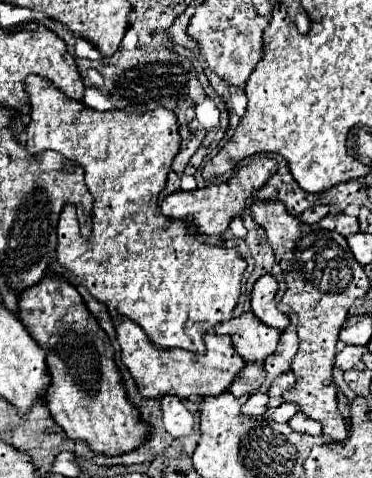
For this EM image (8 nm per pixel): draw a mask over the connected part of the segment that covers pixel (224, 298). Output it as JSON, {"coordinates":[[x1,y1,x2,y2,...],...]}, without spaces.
{"coordinates":[[40,75,26,77,26,93,32,107,26,149,32,155,54,149,64,157,78,161,86,169,86,185,94,197,90,237,82,237,80,233,76,207,66,207,62,211,58,223,58,263,68,267,68,271,108,307,110,315,120,313,138,323,154,345,202,353,204,333,208,333,216,323,232,319,232,311,240,295,240,279,246,271,246,261,236,249,202,243,194,233,188,231,188,223,168,219,160,213,158,195,166,187,170,163,180,151,180,135,174,111,162,107,142,115,116,109,94,111,84,103,66,97,50,79]]}

